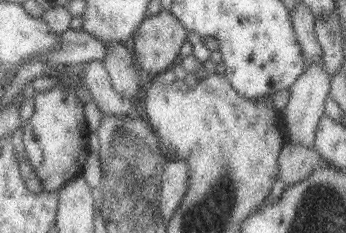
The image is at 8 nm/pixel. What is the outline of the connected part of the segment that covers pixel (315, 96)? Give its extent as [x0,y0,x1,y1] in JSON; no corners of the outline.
[280,61,330,148]

